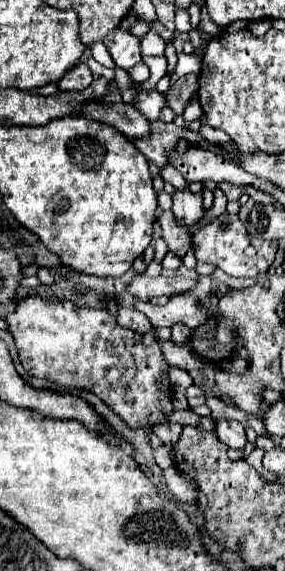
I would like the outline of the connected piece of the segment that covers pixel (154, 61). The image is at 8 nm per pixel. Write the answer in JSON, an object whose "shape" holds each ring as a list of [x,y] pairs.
{"shape":[[[161,55],[161,57],[143,57],[143,63],[151,69],[151,77],[149,77],[149,81],[145,81],[141,85],[141,91],[151,91],[151,89],[155,89],[157,81],[167,73],[167,57],[165,55]]]}

